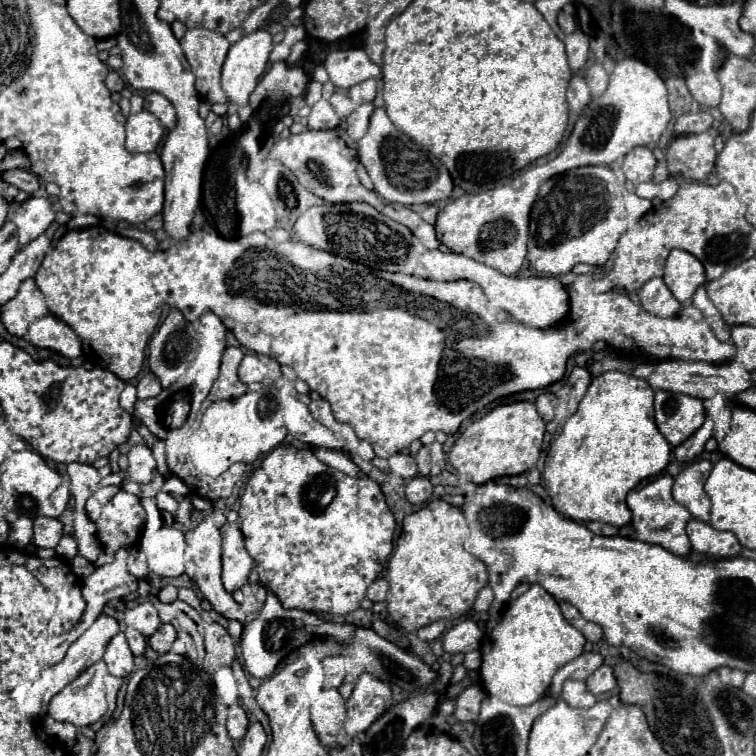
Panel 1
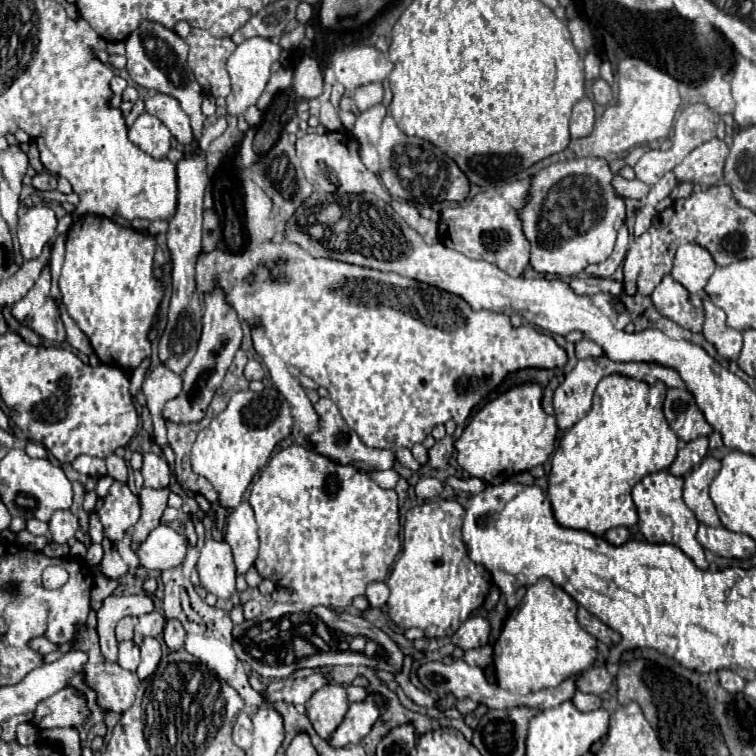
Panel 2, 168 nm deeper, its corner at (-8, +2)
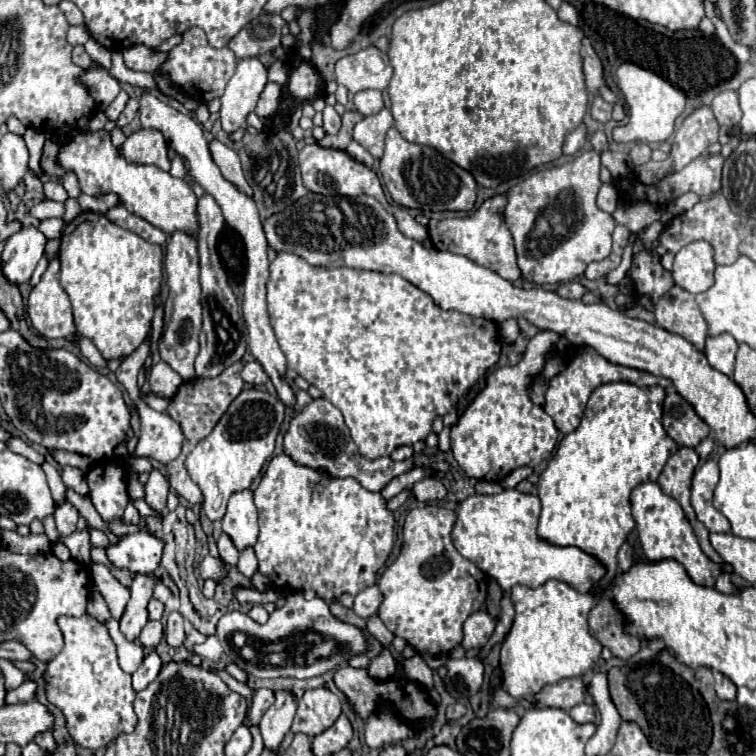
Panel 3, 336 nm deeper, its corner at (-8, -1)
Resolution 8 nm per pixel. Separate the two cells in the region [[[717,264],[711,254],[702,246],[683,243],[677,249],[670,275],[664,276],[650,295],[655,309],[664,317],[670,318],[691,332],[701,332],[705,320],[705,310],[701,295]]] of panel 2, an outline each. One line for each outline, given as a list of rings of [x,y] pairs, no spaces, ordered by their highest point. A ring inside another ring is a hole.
[[[683,243],[675,253],[670,275],[690,294],[702,295],[716,267],[708,250],[698,244]]]
[[[672,275],[662,278],[650,295],[655,309],[691,332],[701,332],[705,310],[701,295],[690,294]]]

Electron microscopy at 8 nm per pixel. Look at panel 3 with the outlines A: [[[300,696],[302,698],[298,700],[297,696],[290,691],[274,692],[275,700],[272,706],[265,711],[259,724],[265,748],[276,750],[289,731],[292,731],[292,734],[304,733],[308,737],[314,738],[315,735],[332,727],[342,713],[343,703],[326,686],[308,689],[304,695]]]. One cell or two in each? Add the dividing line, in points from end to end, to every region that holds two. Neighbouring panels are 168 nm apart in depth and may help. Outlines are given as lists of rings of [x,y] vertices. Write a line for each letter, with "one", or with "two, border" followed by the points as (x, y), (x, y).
A: two, border (299, 700), (290, 725), (291, 730)

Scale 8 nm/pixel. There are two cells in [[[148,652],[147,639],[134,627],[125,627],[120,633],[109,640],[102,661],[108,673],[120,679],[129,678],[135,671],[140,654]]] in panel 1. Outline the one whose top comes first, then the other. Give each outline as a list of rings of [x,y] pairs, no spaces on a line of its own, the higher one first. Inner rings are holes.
[[[134,627],[123,628],[123,634],[128,639],[128,645],[136,659],[140,659],[140,654],[144,654],[144,650],[148,652],[147,639],[142,636],[140,631]]]
[[[123,630],[109,640],[102,661],[106,664],[109,675],[120,679],[129,678],[135,671],[137,664],[134,665],[134,661],[137,662],[137,659],[129,648]]]

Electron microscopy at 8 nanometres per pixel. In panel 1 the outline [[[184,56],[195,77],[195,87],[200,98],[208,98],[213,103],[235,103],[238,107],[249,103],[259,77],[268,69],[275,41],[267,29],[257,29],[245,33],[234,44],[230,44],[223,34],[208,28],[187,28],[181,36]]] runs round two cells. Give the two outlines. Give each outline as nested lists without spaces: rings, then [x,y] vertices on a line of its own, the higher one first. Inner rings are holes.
[[[187,28],[180,43],[194,73],[199,97],[213,103],[228,103],[229,98],[221,88],[222,65],[231,46],[226,36],[208,28]]]
[[[257,29],[254,32],[245,33],[242,38],[230,46],[221,71],[221,88],[229,101],[238,107],[249,103],[250,94],[253,93],[259,77],[268,69],[274,45],[273,36],[267,29]]]

